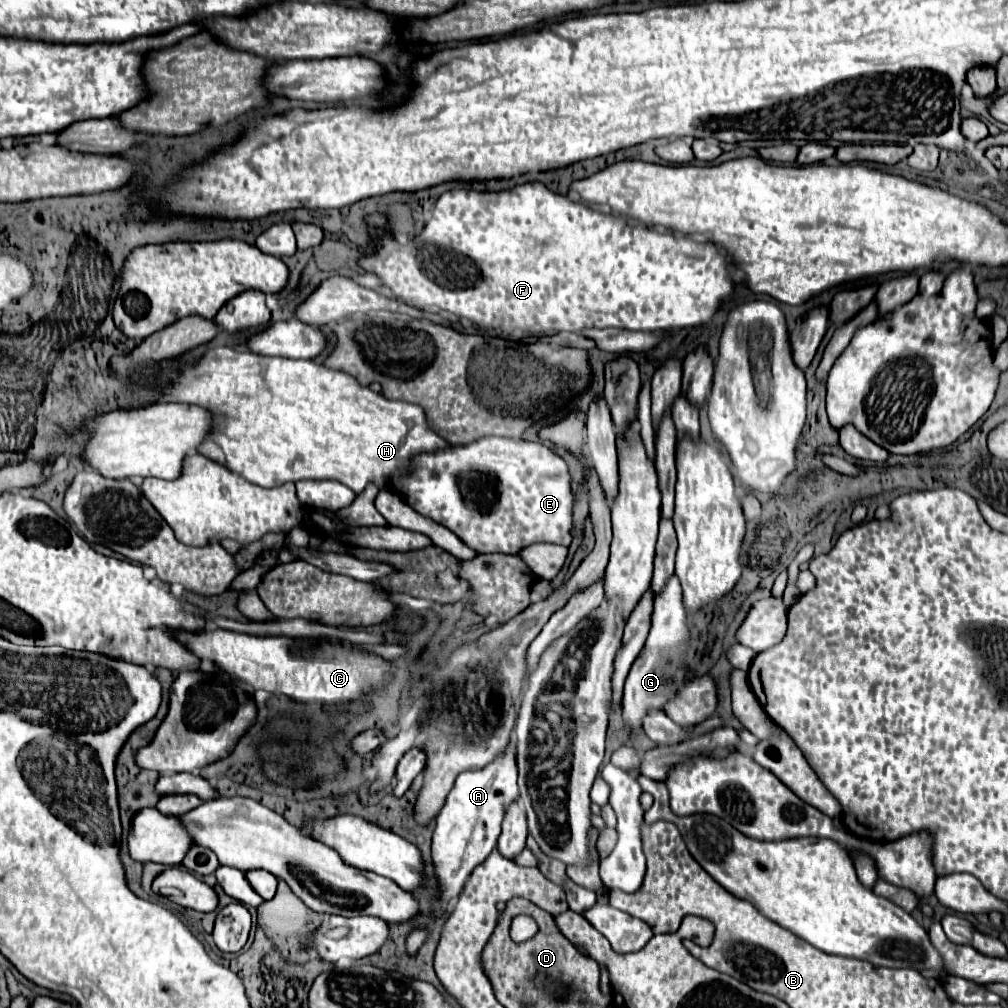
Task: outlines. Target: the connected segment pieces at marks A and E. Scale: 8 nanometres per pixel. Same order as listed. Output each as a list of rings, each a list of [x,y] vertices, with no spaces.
[[[509,741],[507,747],[483,769],[465,771],[457,777],[455,787],[447,795],[447,801],[437,815],[437,829],[433,831],[433,863],[435,875],[441,881],[443,895],[439,909],[443,909],[451,899],[457,899],[465,881],[477,865],[481,865],[497,845],[501,835],[501,823],[505,819],[507,805],[519,801],[517,789],[517,745]]]
[[[487,437],[479,443],[455,445],[439,455],[419,459],[419,475],[403,479],[393,487],[399,497],[417,513],[451,529],[463,543],[479,553],[517,553],[531,543],[559,543],[569,547],[573,535],[573,491],[567,463],[545,443],[515,441],[507,437]]]

